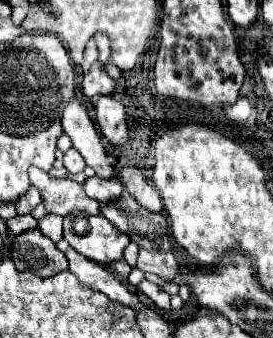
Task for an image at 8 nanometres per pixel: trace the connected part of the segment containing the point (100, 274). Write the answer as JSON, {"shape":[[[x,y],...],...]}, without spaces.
{"shape":[[[67,249],[67,259],[69,259],[69,271],[73,275],[77,275],[77,279],[81,281],[81,285],[93,289],[93,291],[101,291],[105,293],[111,301],[117,301],[121,305],[133,307],[133,309],[147,309],[139,297],[135,293],[131,293],[107,267],[97,265],[95,261],[89,261],[87,257],[81,257],[75,249]]]}

